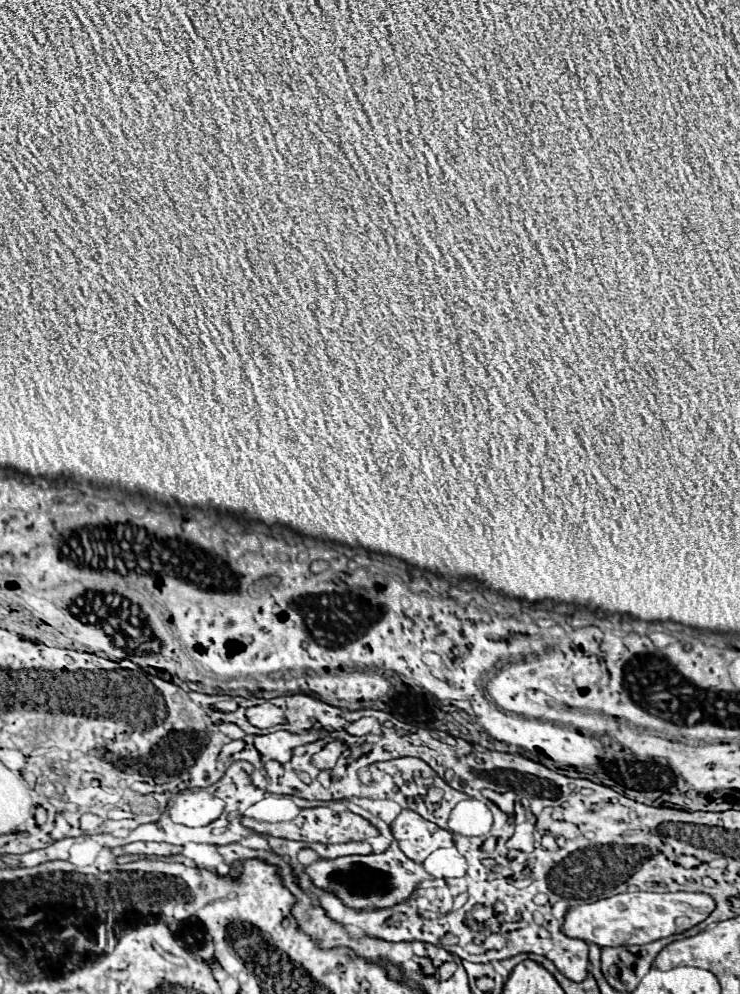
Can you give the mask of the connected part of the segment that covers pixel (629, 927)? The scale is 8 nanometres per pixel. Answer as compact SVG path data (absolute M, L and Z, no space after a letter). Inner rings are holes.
M625 892L593 904L581 904L567 912L563 932L569 938L581 938L597 946L635 946L649 944L659 938L683 934L703 922L715 910L715 900L709 894L655 894L655 892Z

